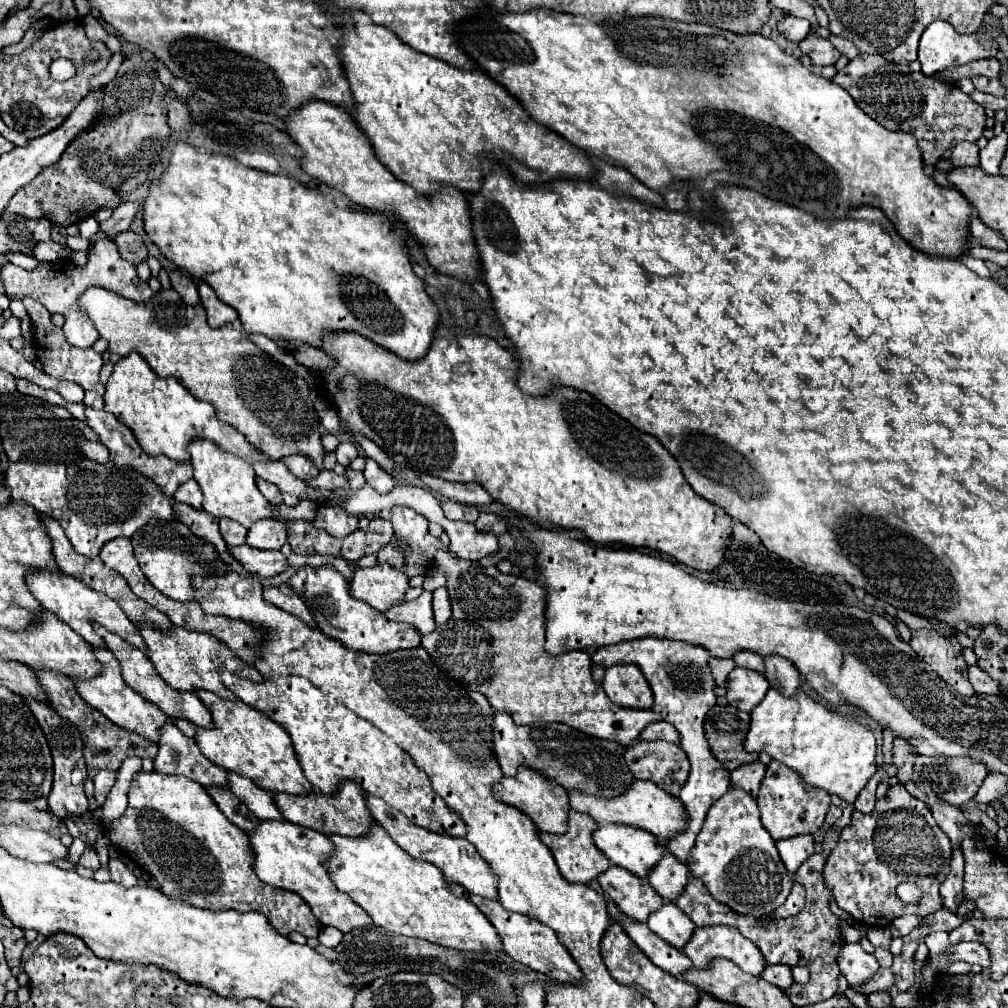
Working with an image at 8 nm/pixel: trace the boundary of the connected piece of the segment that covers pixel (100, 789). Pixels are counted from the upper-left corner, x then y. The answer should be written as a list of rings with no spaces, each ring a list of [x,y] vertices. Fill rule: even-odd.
[[[99,771],[95,775],[95,801],[99,805],[103,805],[103,799],[107,797],[109,787],[113,787],[115,779],[117,779],[117,773],[115,771]]]

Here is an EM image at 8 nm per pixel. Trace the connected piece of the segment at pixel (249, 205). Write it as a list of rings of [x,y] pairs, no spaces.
[[[187,143],[175,145],[169,167],[165,169],[165,173],[159,179],[149,183],[149,195],[143,205],[145,205],[145,233],[149,235],[149,239],[177,267],[185,269],[191,277],[209,283],[215,289],[215,293],[219,295],[219,299],[223,303],[229,303],[239,313],[245,333],[267,335],[269,339],[273,339],[279,347],[283,347],[289,353],[297,351],[301,345],[323,347],[323,337],[327,333],[335,333],[335,331],[355,331],[407,361],[419,361],[429,351],[433,333],[439,325],[439,309],[435,307],[433,299],[427,295],[425,283],[413,271],[411,257],[405,247],[405,239],[391,229],[391,225],[387,223],[387,217],[383,217],[379,213],[365,213],[365,211],[359,213],[359,211],[339,209],[335,203],[329,203],[319,191],[307,189],[289,177],[249,169],[231,157],[203,153]]]

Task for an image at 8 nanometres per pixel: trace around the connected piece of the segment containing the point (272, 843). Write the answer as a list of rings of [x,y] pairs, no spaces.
[[[261,821],[261,825],[249,833],[251,849],[255,851],[255,873],[261,881],[297,893],[323,923],[343,933],[361,929],[373,923],[373,919],[353,903],[347,893],[341,893],[325,867],[329,855],[333,855],[333,843],[327,835],[311,831],[307,827],[289,821]]]

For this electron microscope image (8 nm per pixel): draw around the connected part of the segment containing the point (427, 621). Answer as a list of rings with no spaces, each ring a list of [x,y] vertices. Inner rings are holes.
[[[423,591],[417,599],[409,601],[409,603],[397,603],[393,605],[385,617],[389,621],[403,621],[409,623],[413,627],[419,629],[421,635],[427,635],[435,629],[435,621],[433,621],[433,607],[431,607],[431,593]]]

